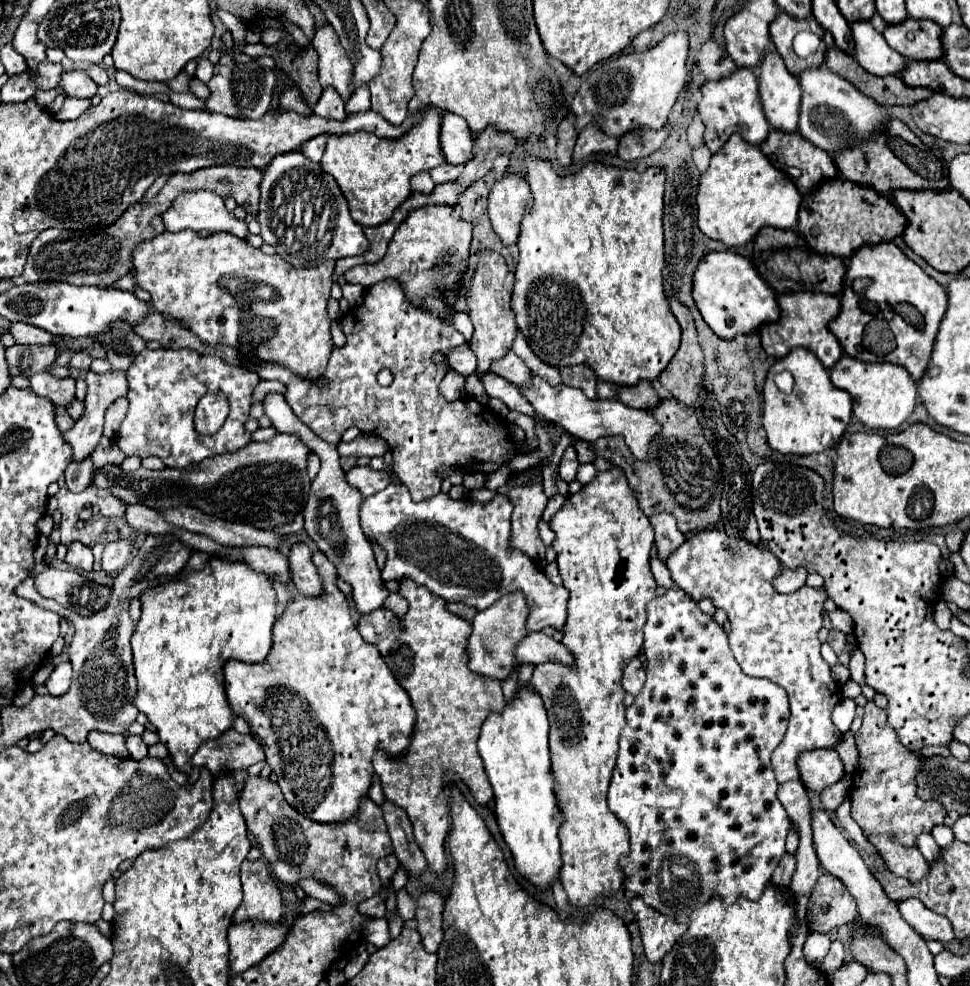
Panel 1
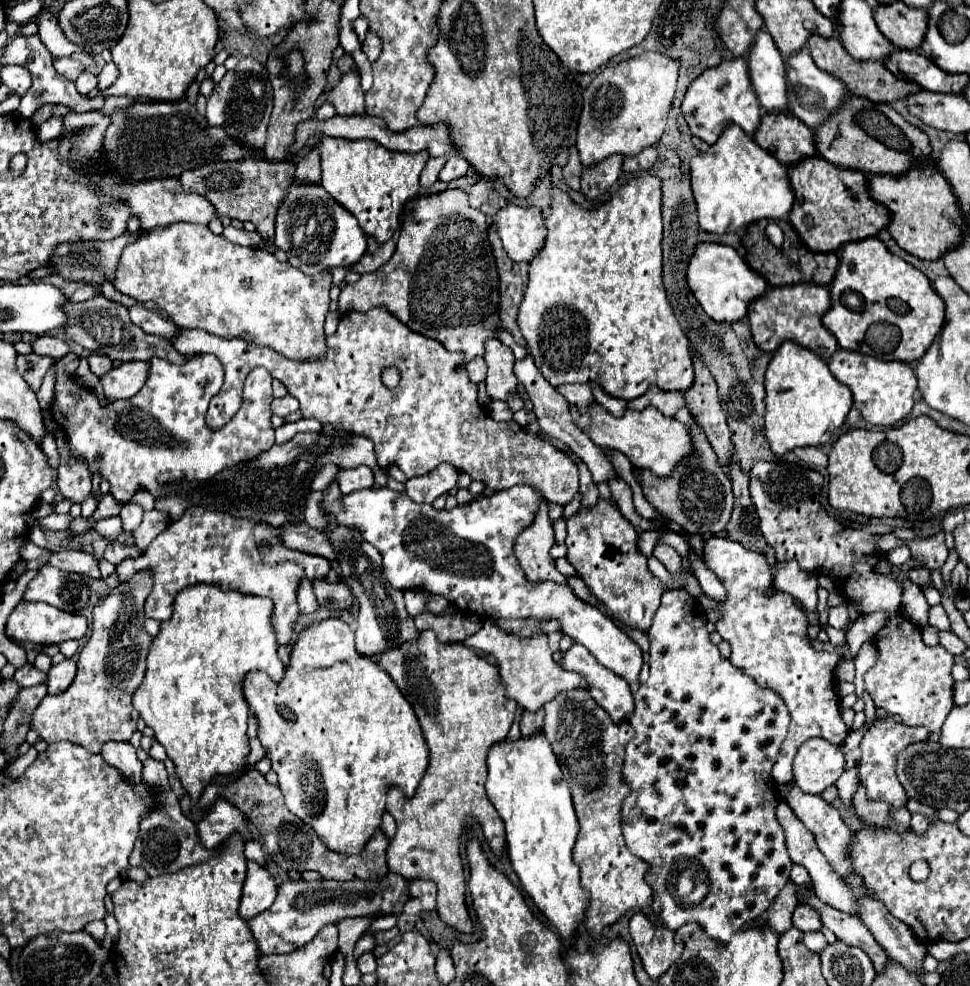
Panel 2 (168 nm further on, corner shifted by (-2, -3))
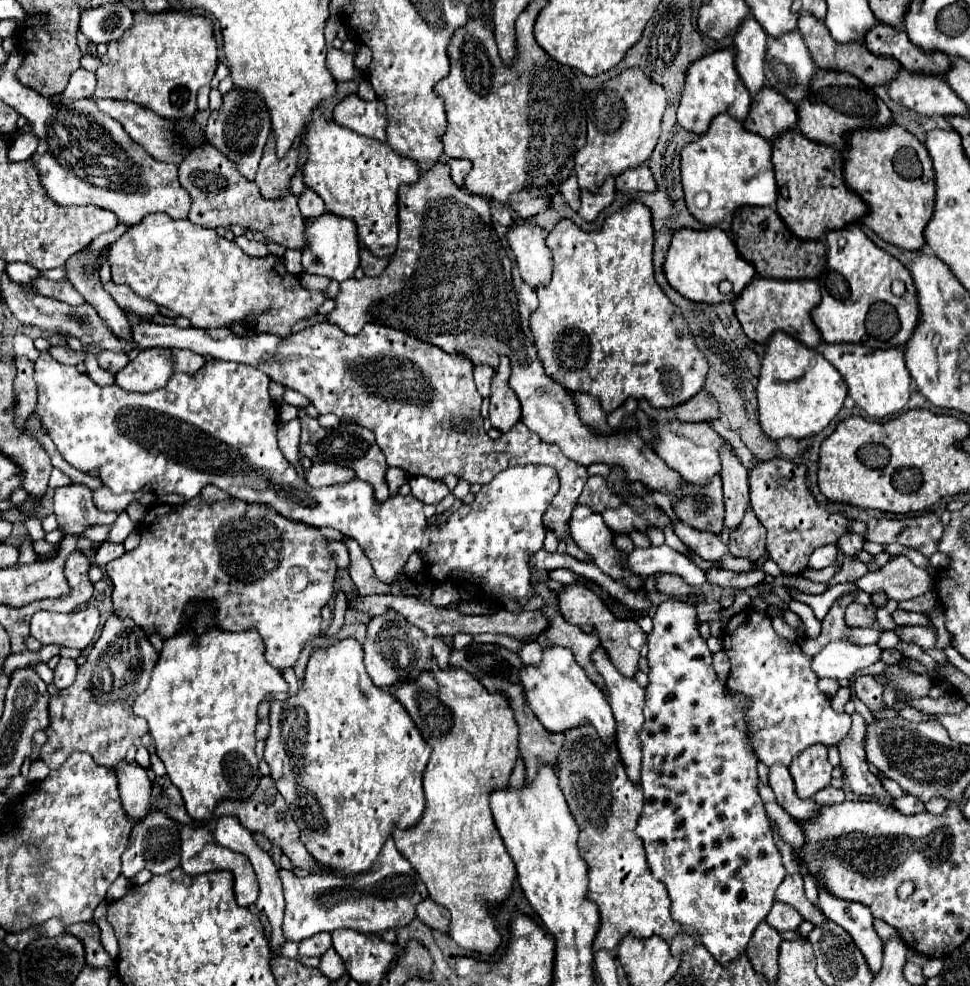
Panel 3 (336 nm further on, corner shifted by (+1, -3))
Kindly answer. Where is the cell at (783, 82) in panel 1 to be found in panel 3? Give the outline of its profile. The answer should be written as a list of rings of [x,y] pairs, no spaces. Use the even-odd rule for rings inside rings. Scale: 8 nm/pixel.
[[[754,17],[744,19],[734,35],[736,71],[752,95],[754,91],[760,91],[766,85],[766,79],[764,79],[766,37],[768,35],[764,27]]]

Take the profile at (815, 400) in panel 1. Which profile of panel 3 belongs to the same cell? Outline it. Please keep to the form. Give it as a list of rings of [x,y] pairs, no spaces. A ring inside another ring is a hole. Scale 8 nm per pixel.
[[[778,331],[768,339],[766,353],[762,357],[756,397],[760,425],[770,439],[804,439],[822,431],[842,409],[846,395],[848,387],[842,375],[832,363],[828,363],[828,359],[822,353],[806,347],[798,339],[786,335],[784,331]]]

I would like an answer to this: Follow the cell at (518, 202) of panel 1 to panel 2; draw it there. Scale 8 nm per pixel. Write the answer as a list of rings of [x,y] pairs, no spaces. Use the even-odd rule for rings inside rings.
[[[507,203],[497,213],[497,233],[507,255],[513,261],[527,261],[541,249],[545,239],[543,215],[537,207],[521,207]]]

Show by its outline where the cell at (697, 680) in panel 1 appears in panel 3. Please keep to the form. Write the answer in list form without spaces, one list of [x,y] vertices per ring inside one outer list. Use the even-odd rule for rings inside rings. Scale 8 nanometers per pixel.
[[[666,599],[658,605],[658,609],[654,611],[654,629],[648,635],[648,663],[650,663],[650,683],[646,687],[646,703],[644,703],[644,727],[640,731],[640,741],[642,741],[642,789],[644,789],[644,807],[642,807],[642,817],[638,821],[638,837],[644,841],[644,849],[646,849],[646,857],[648,857],[648,865],[652,869],[652,875],[662,881],[670,893],[672,899],[672,919],[682,923],[684,927],[694,927],[704,941],[704,947],[712,953],[712,957],[728,967],[732,961],[736,961],[754,929],[766,919],[766,915],[770,913],[770,907],[774,905],[774,893],[778,889],[778,885],[782,883],[786,871],[782,867],[782,859],[780,853],[774,845],[772,839],[772,831],[768,825],[768,817],[764,811],[764,803],[758,795],[758,771],[756,771],[756,755],[750,747],[750,737],[748,737],[748,727],[744,721],[744,711],[742,711],[742,695],[730,695],[724,687],[724,683],[716,677],[714,669],[712,669],[712,653],[706,647],[706,641],[700,637],[698,633],[698,617],[696,617],[696,607],[680,601],[680,599]]]

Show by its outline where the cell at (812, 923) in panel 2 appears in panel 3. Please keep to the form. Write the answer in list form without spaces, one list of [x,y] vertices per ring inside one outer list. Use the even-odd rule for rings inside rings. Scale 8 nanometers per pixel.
[[[774,903],[770,915],[766,917],[766,923],[770,927],[774,927],[776,931],[796,931],[796,927],[804,921],[802,915],[798,915],[798,911],[786,903]]]

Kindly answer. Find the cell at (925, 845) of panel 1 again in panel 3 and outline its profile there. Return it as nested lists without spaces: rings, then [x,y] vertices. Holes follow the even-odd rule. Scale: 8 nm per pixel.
[[[904,793],[902,797],[894,799],[894,807],[896,807],[898,811],[906,813],[906,815],[912,815],[912,813],[918,813],[918,811],[924,811],[924,803],[922,803],[922,801],[918,799],[918,797],[910,795],[910,793]]]

